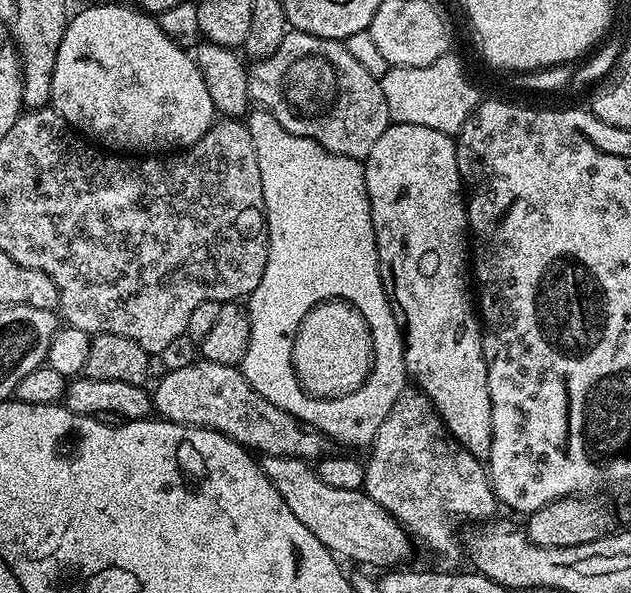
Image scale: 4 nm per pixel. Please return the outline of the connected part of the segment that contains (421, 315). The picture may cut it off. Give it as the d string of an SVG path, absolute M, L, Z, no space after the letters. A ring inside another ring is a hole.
M392 123L377 137L377 145L369 149L366 160L363 163L363 176L365 177L365 189L371 206L373 217L373 233L377 241L377 257L381 269L381 281L385 285L387 295L391 299L391 307L403 328L403 343L405 345L405 365L410 382L418 390L427 394L429 401L437 409L437 413L443 419L443 424L450 431L452 437L461 446L469 449L473 457L484 461L491 458L491 446L493 445L493 421L491 420L491 402L489 401L489 385L487 384L487 362L483 356L483 332L481 319L477 314L473 295L467 292L467 279L469 283L469 224L467 222L467 204L465 202L465 188L463 180L459 178L457 169L457 153L455 152L455 139L452 136L441 133L437 129L425 129L425 125L409 125L408 123Z

